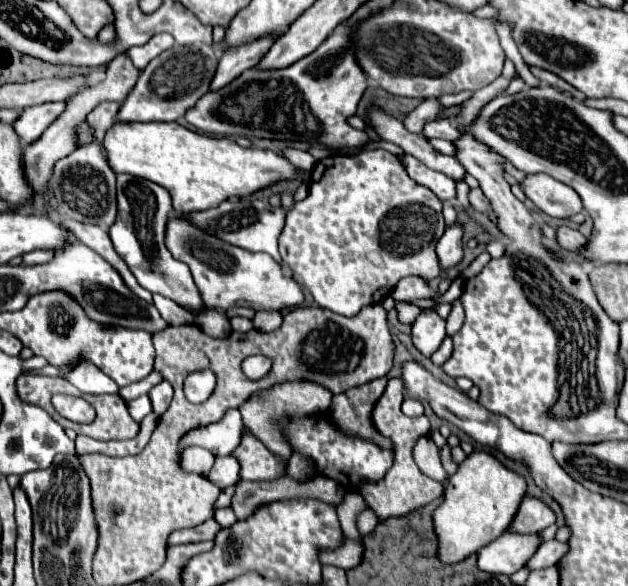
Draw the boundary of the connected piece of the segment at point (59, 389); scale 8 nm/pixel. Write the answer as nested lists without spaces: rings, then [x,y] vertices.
[[[22,374],[16,380],[16,392],[18,392],[18,396],[20,396],[22,402],[28,402],[28,404],[34,404],[34,406],[44,408],[60,426],[72,428],[72,422],[68,422],[66,418],[62,418],[52,408],[52,404],[50,404],[50,398],[54,394],[78,396],[78,390],[68,380],[50,378],[50,376],[30,376],[30,374]]]

